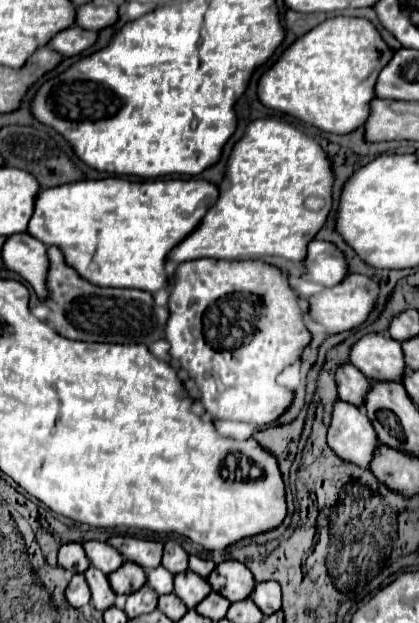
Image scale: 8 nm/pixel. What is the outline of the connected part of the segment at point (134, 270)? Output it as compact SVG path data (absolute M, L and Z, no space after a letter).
M82 180L50 190L42 190L36 198L36 208L28 224L28 234L42 240L48 246L60 246L66 264L80 272L86 280L100 286L114 288L138 288L146 292L158 292L168 288L170 276L166 274L166 256L170 248L176 248L194 228L202 222L206 208L218 200L218 186L206 180Z

